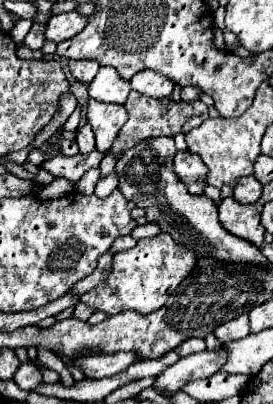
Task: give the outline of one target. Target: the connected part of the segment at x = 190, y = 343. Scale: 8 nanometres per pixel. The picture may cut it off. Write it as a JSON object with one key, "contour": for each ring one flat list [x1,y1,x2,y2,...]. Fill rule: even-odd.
{"contour":[[198,338,198,340,186,340,186,342,182,342,182,344,180,344,178,348,174,348,174,350,176,350,176,354,178,354,180,358,184,358,184,356,188,356,188,354,206,350,206,344,204,344,202,338]]}

